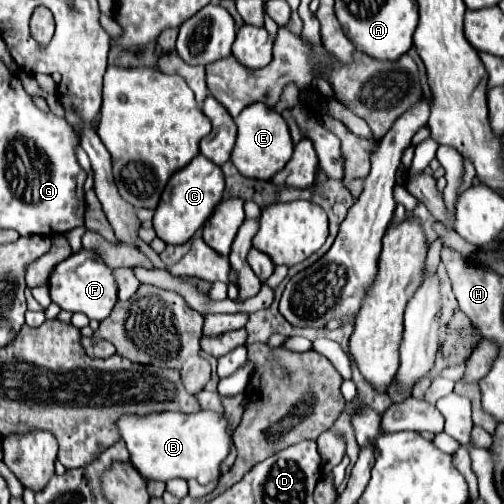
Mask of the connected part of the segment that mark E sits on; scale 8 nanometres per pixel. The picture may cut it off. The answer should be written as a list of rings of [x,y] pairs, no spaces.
[[[254,102],[246,106],[234,122],[238,126],[238,138],[236,138],[230,160],[244,176],[258,178],[258,180],[270,180],[292,158],[292,138],[290,138],[286,120],[274,108]]]

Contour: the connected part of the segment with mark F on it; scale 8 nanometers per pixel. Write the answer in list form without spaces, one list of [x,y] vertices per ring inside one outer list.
[[[82,248],[80,252],[68,256],[58,264],[50,276],[50,298],[56,302],[62,310],[68,312],[82,312],[90,320],[102,322],[110,316],[112,308],[118,302],[118,284],[114,278],[114,270],[100,260],[100,256],[94,250]]]

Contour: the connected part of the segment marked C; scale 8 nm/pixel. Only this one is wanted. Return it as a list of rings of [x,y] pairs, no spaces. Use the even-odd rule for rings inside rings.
[[[198,154],[190,164],[186,164],[182,170],[178,170],[166,184],[160,204],[154,214],[154,230],[158,238],[162,238],[166,244],[184,244],[188,242],[198,228],[206,224],[206,220],[212,216],[214,208],[220,204],[224,194],[224,176],[220,166],[206,160],[206,156]]]

